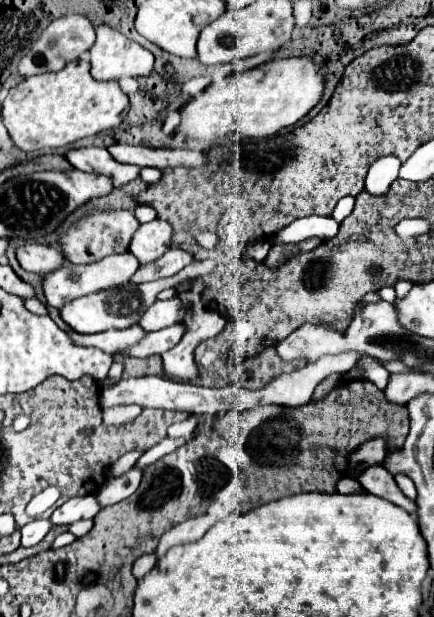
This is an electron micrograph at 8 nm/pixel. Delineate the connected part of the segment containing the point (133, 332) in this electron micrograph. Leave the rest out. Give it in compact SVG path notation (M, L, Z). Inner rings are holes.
M135 324L127 330L109 330L109 332L99 332L99 334L79 334L69 328L69 330L65 330L65 334L77 346L95 346L95 348L103 350L105 354L115 354L121 348L129 348L129 346L137 344L139 340L143 340L147 336L147 330L143 332L143 328L139 328L139 324Z

